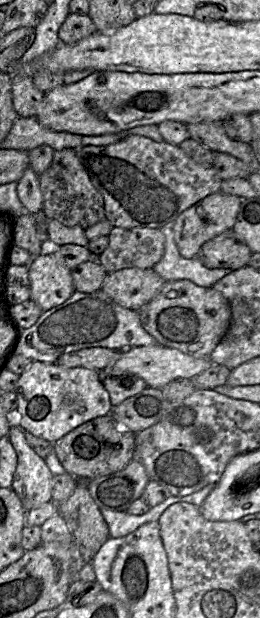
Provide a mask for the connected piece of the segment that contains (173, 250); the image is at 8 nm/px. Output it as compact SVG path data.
M168 223L161 228L165 236L165 252L162 259L153 267L164 281L190 280L201 287L212 287L233 272L230 269L209 269L197 257L182 257L174 241L173 227L174 223Z

